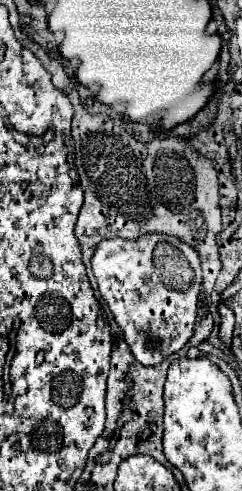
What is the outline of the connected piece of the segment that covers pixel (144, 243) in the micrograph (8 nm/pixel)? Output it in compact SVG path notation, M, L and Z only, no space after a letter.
M144 233L136 239L104 239L94 249L92 271L98 279L98 291L102 299L108 303L118 327L122 329L124 341L138 363L162 363L168 355L180 351L188 343L196 327L198 297L202 287L202 257L196 247L166 233Z

